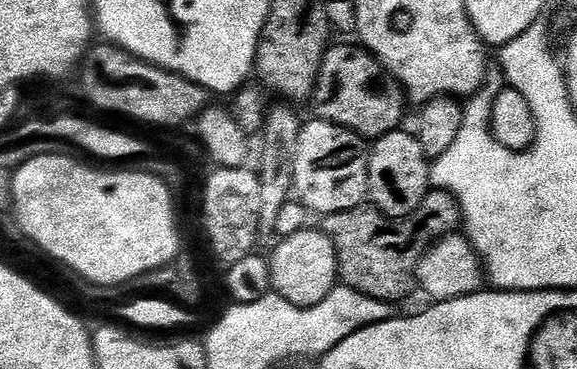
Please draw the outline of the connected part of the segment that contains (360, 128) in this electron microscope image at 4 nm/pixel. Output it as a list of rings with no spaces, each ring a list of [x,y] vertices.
[[[330,46],[317,74],[317,84],[311,96],[312,114],[361,136],[376,141],[402,126],[401,118],[407,108],[407,92],[378,61],[360,46]]]

